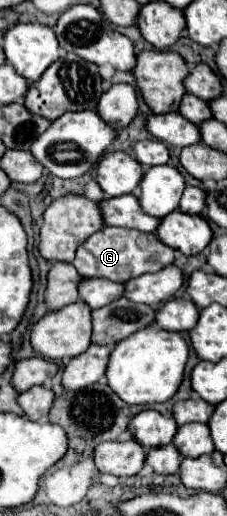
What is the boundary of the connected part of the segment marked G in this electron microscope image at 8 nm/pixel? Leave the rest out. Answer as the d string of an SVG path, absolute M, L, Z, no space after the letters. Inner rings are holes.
M105 226L103 230L95 232L91 238L87 238L81 244L73 264L79 272L85 272L81 273L85 278L109 278L113 282L125 284L129 278L141 276L145 272L161 270L163 266L173 262L173 256L175 256L175 250L165 246L155 234L145 234L139 230L117 228L117 226Z

